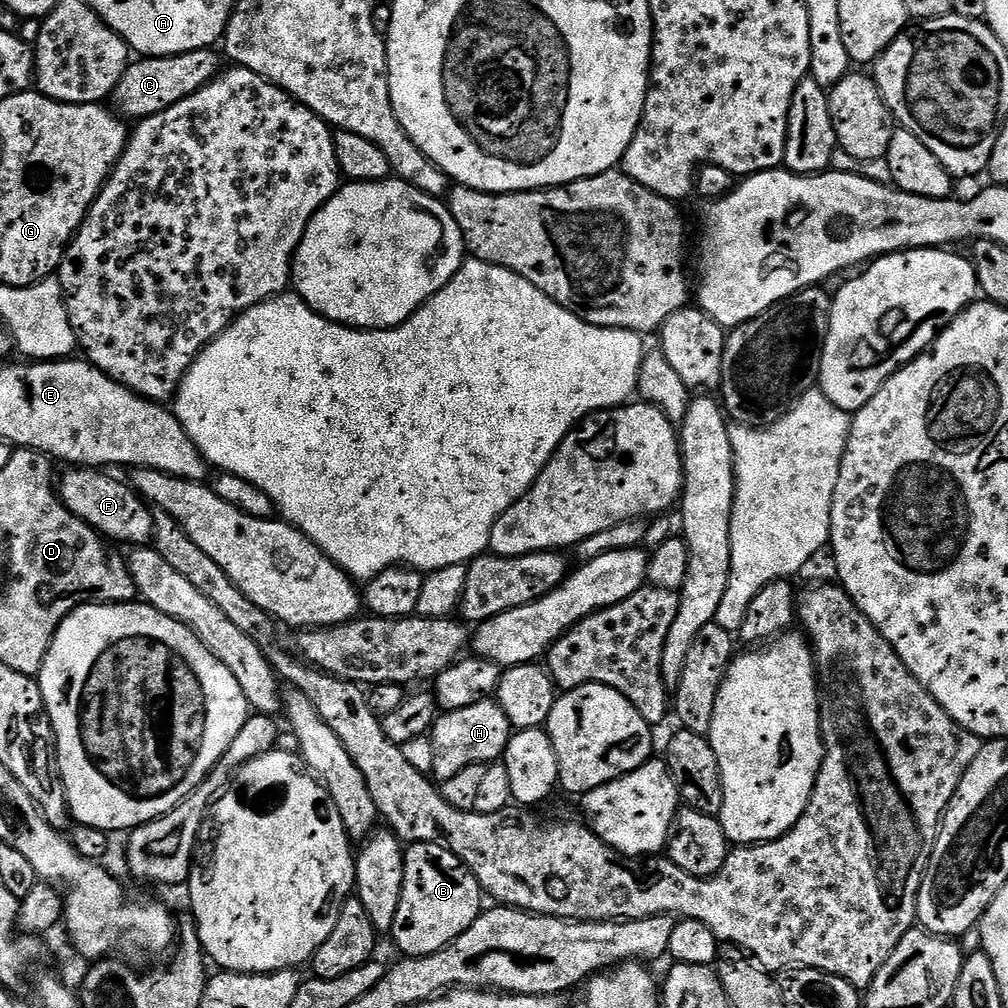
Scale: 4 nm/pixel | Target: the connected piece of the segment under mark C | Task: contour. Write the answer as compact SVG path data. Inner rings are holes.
M199 48L177 56L133 59L129 63L126 74L122 74L122 82L118 82L116 87L115 111L132 122L139 122L148 116L164 112L170 106L182 102L182 98L190 98L190 94L194 94L202 86L210 83L221 71L220 60L222 61L221 53L212 48Z

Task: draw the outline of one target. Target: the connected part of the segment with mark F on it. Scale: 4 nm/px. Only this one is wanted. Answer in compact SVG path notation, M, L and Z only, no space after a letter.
M79 466L68 470L64 481L59 481L58 491L64 505L79 520L85 520L95 532L109 541L117 540L129 546L148 546L152 543L152 512L135 488L115 480L104 470L93 470Z

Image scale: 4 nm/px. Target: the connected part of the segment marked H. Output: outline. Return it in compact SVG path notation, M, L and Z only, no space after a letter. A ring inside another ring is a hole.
M495 699L474 702L474 706L466 706L462 710L441 711L430 733L434 746L431 779L443 782L446 778L454 778L454 774L459 774L461 770L466 770L466 766L497 763L503 757L513 731L512 723L508 721L506 714L502 714Z

